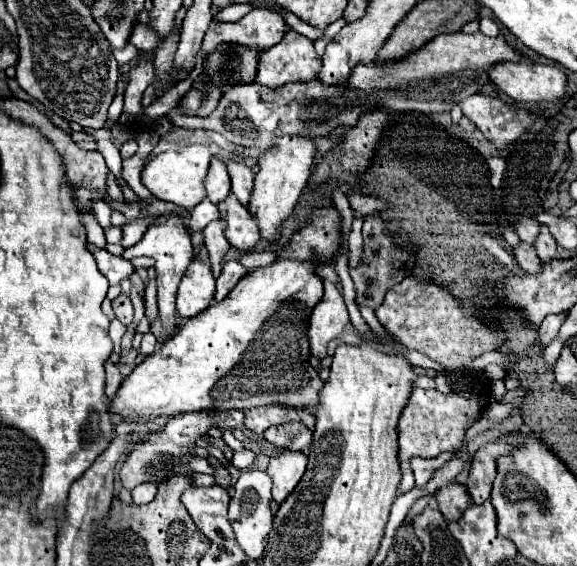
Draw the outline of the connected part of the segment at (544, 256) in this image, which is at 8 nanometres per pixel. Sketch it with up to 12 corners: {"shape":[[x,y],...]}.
{"shape":[[541,225],[535,249],[543,263],[553,261],[557,243]]}

